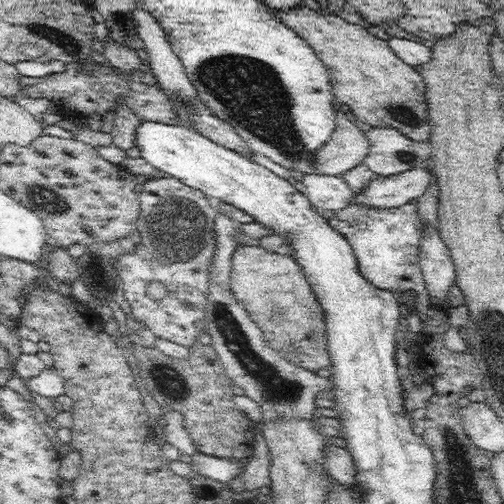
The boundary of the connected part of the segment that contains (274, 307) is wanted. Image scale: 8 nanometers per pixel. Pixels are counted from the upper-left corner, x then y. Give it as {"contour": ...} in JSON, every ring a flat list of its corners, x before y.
{"contour":[[238,245,232,256,230,289,249,317,258,323,268,343,289,362,314,373,331,367,324,309,306,273,292,255,270,252,260,245]]}

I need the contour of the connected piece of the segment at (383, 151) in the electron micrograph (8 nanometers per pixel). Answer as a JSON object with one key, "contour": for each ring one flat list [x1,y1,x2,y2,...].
{"contour":[[364,127,370,150,363,164,378,176,398,175,427,164,433,146,430,140,414,142,395,128]]}

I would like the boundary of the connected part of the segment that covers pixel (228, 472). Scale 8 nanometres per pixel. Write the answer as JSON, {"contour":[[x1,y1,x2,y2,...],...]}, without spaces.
{"contour":[[196,453,192,455,190,468,201,477,227,483,236,475,242,474,244,464,235,458,216,458,212,455]]}

